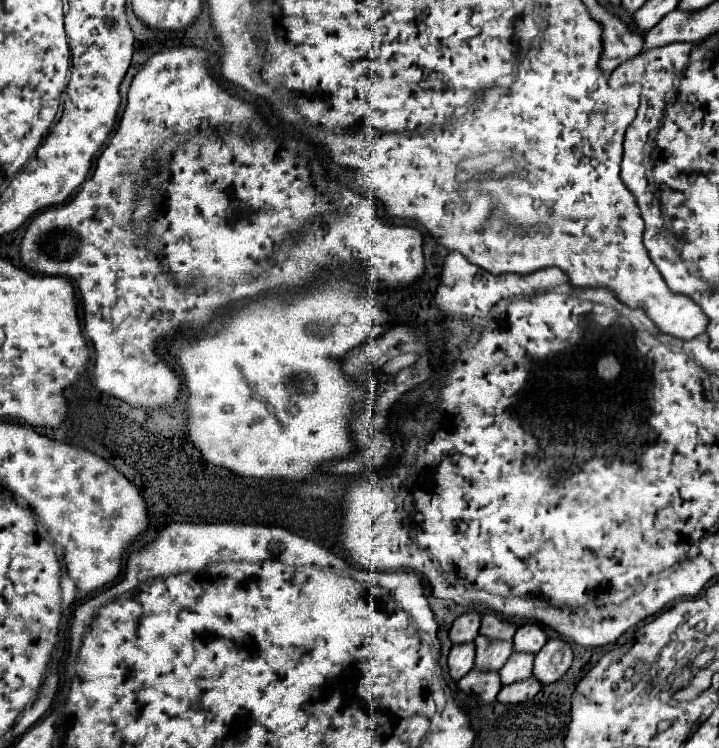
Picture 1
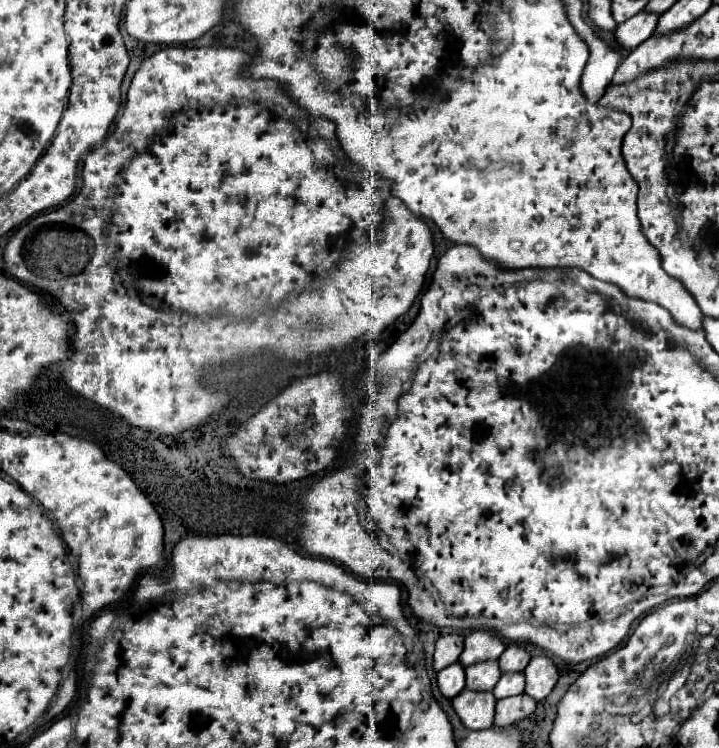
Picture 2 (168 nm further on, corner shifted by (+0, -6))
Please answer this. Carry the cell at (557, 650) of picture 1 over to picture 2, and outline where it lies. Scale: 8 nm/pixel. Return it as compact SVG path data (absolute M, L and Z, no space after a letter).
M547 656L531 658L523 674L525 674L525 694L531 696L535 702L541 702L543 698L547 698L559 678L557 666Z

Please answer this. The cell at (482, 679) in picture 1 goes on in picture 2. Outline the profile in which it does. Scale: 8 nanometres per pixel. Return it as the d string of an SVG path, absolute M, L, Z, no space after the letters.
M463 690L459 696L451 700L453 710L469 730L485 730L493 726L495 716L495 696Z

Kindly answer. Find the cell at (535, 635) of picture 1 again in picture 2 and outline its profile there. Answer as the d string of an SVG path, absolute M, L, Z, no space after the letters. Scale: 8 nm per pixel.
M509 644L497 662L501 666L501 672L523 672L529 660L531 656L521 644Z

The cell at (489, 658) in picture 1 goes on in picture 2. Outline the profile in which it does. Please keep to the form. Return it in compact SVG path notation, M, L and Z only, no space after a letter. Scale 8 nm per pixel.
M493 660L493 662L479 662L479 664L473 664L473 666L465 668L465 676L467 676L467 688L469 690L489 692L499 682L501 670L497 668L497 660Z

